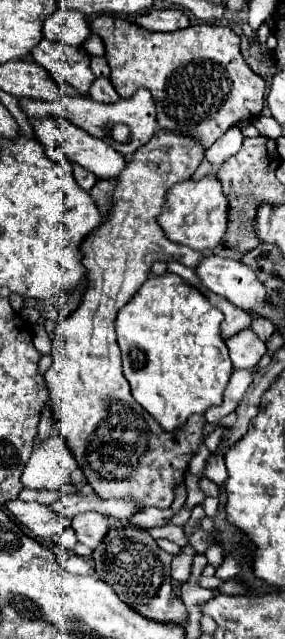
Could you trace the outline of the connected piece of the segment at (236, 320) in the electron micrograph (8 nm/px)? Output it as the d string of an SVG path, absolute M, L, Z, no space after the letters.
M202 288L200 292L210 300L210 304L214 308L218 308L224 314L224 320L222 320L222 326L220 326L222 328L222 338L228 338L228 336L232 336L232 334L236 334L236 332L240 332L240 330L250 326L252 316L248 312L244 312L238 306L234 306L232 302L226 302L222 296L216 296L214 292L210 292L206 288Z

